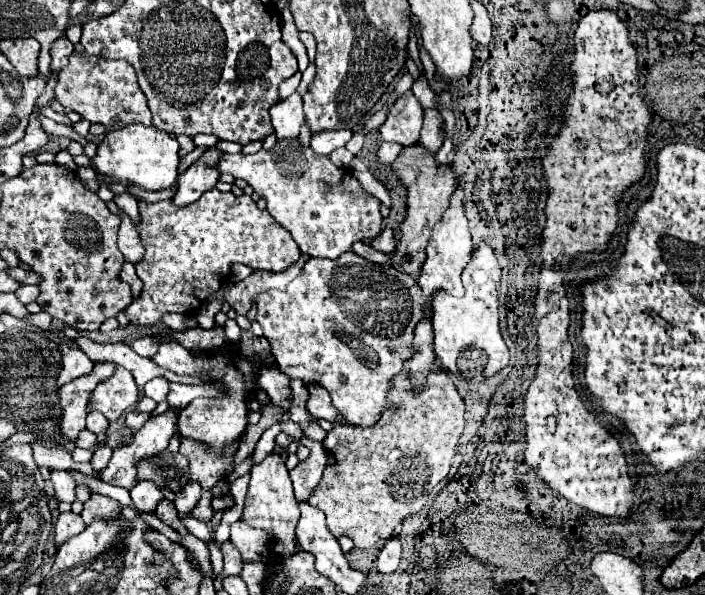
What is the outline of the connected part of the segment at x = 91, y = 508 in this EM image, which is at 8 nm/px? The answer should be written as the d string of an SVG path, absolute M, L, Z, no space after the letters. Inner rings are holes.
M92 493L92 497L84 503L84 511L82 511L82 519L86 525L92 523L92 519L102 517L102 519L114 519L120 513L120 505L104 495Z

